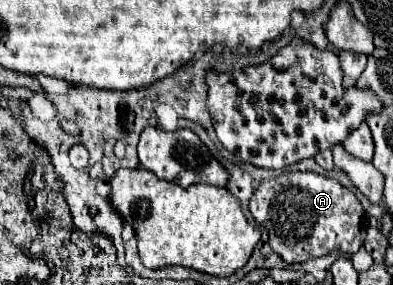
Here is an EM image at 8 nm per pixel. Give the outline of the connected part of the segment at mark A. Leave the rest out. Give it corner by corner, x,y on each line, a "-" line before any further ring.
284,172
276,178
264,180
256,188
256,192
250,200
250,212
256,218
256,222
268,230
268,234
270,234
268,242
270,242
272,250
278,252
282,256
282,260
288,264
306,262
310,258
324,256
334,250
354,254
362,248
364,230
368,228
366,212
364,212
360,200
354,196
354,192
344,188
338,180
320,176
316,172

